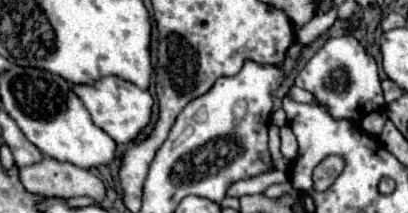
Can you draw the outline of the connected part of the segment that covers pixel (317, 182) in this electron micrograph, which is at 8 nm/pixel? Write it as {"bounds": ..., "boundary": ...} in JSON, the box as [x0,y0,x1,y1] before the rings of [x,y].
{"bounds":[312,156,344,192],"boundary":[[[328,156],[324,158],[312,172],[312,182],[314,190],[324,192],[332,186],[332,182],[342,174],[344,170],[344,158],[342,156]]]}

